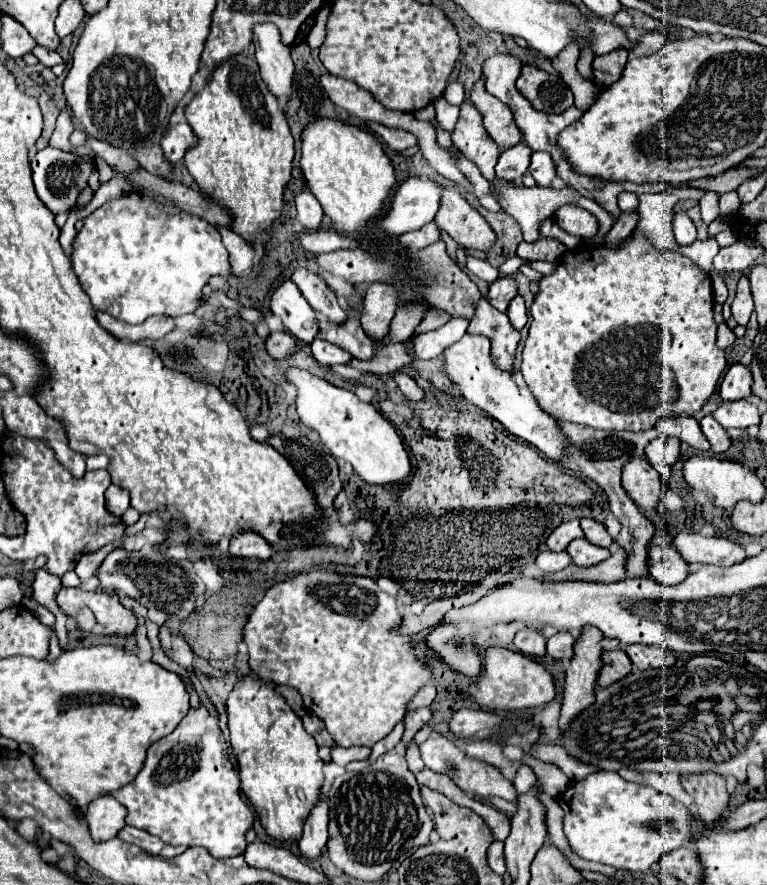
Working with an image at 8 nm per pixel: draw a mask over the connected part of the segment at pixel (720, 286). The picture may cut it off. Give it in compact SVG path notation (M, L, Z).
M711 270L709 274L712 280L714 302L724 304L728 298L728 289L726 284L723 278L713 273L713 270Z

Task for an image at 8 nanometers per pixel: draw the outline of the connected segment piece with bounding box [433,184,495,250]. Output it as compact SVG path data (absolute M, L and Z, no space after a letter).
M455 184L441 188L441 204L433 222L465 248L487 250L493 246L495 232L491 232L485 218L459 194Z

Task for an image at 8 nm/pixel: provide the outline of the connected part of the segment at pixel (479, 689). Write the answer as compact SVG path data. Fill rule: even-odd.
M493 646L485 650L483 672L479 680L469 684L469 694L473 702L491 710L525 710L525 708L537 708L551 702L557 690L555 690L553 676L539 662L515 650Z

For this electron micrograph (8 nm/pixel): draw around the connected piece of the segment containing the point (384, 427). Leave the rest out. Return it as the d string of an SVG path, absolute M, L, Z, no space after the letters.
M289 368L285 380L297 388L295 406L301 422L307 428L315 430L331 454L349 462L365 482L391 484L409 476L411 462L403 446L403 438L397 434L391 422L371 404L361 402L353 392L337 388L301 368Z

